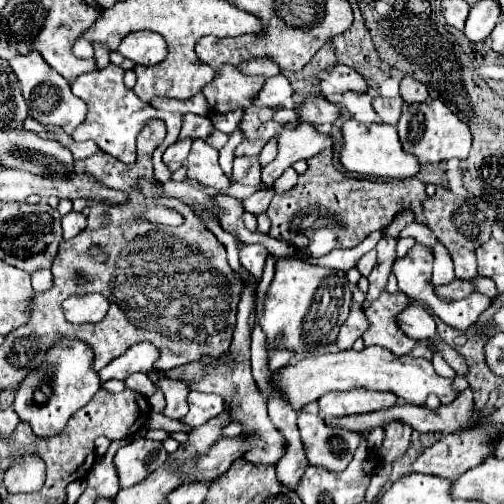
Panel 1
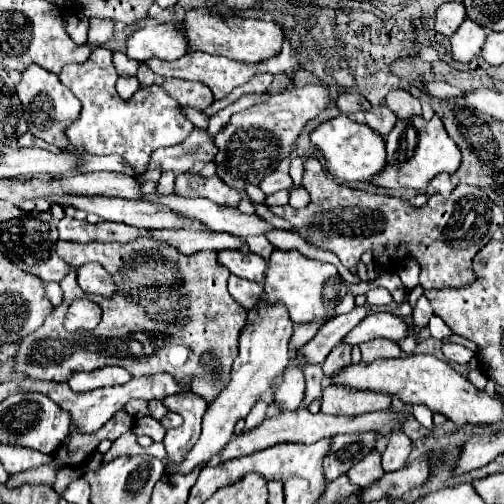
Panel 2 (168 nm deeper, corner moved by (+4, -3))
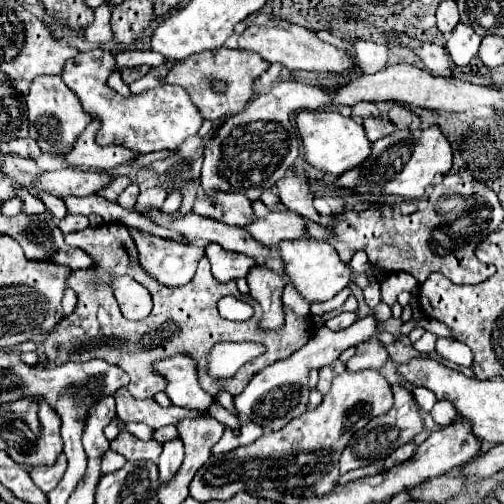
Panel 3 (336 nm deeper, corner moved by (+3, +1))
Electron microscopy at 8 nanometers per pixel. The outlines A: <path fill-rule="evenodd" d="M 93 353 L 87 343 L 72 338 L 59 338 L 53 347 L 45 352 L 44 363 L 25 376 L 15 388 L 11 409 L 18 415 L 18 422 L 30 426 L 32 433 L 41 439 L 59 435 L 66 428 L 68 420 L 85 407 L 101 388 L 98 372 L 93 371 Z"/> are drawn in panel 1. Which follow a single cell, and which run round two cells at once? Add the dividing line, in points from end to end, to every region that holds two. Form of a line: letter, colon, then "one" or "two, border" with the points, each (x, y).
A: one

